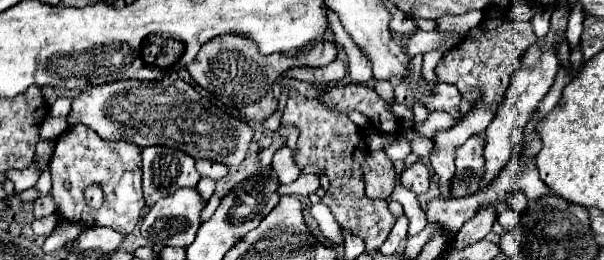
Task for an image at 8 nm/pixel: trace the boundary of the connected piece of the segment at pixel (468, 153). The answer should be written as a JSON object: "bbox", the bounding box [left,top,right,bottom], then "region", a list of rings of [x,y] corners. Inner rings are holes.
{"bbox":[450,136,484,198],"region":[[[480,136],[468,138],[464,146],[456,150],[456,174],[450,180],[450,196],[462,198],[480,190],[480,178],[484,176],[484,140]]]}

